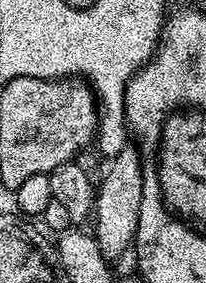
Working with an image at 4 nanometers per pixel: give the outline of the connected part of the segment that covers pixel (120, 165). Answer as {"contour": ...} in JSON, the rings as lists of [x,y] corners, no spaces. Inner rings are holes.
{"contour":[[[127,146],[109,161],[110,173],[97,185],[92,217],[92,235],[107,260],[117,262],[126,251],[131,251],[138,235],[140,198],[142,197],[142,157],[139,149]]]}

